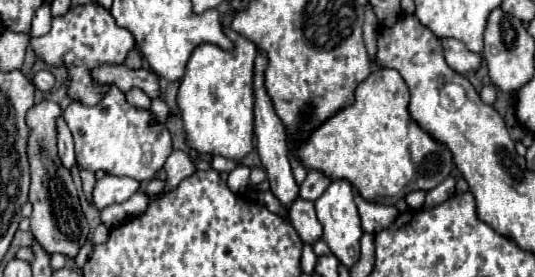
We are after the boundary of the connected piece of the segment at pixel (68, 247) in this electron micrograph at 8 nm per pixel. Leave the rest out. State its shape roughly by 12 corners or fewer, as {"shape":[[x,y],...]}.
{"shape":[[57,103],[27,111],[31,233],[75,257],[87,241],[71,173],[57,159]]}

